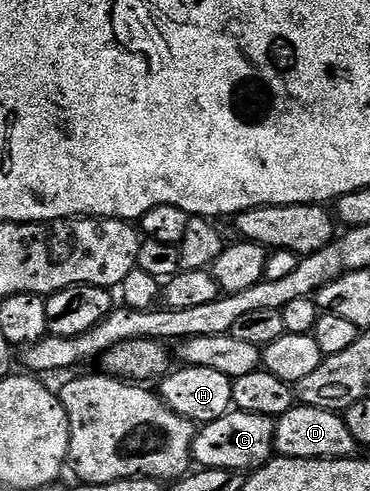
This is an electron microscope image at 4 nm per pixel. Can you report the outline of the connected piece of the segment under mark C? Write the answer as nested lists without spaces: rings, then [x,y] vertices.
[[[233,410],[222,418],[203,425],[192,444],[193,461],[200,468],[217,468],[251,473],[273,459],[276,452],[276,420],[262,414]]]

